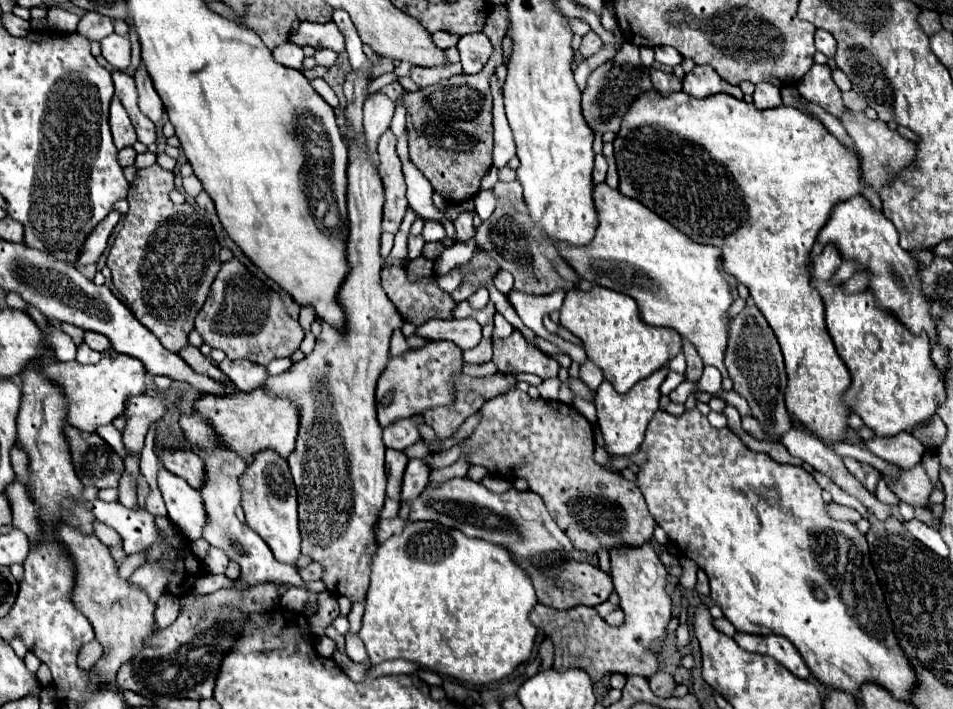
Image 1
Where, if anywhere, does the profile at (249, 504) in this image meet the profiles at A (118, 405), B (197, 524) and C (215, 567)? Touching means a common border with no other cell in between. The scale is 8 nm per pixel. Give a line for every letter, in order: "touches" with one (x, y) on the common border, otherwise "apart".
A: apart
B: apart
C: apart

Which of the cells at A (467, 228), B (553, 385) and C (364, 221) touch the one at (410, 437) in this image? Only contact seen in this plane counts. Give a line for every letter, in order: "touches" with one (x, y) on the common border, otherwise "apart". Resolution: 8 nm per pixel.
A: apart
B: apart
C: touches (382, 439)

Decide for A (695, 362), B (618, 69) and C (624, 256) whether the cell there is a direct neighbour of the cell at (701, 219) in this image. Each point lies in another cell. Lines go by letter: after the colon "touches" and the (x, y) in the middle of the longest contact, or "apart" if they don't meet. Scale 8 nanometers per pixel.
A: apart
B: touches (630, 106)
C: touches (676, 227)

